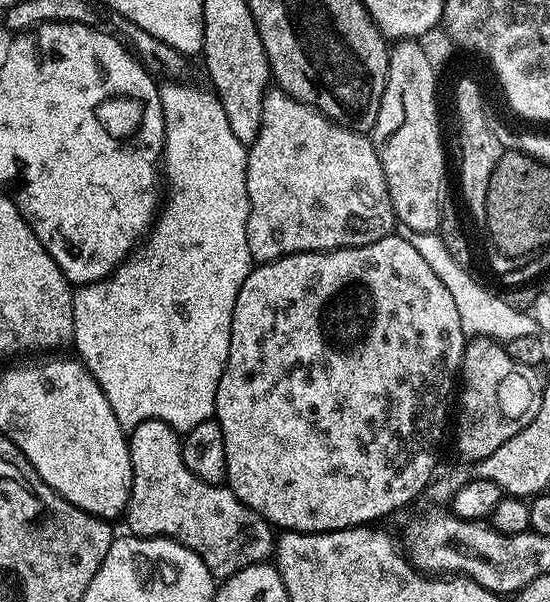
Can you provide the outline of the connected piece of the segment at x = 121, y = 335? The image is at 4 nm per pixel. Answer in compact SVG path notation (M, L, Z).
M166 82L161 85L162 117L166 127L166 141L162 147L160 161L161 171L166 176L166 184L170 193L164 196L164 203L147 231L144 239L134 251L102 280L93 280L91 284L83 284L74 292L74 338L73 347L78 347L77 359L86 365L86 369L96 378L100 390L104 390L104 398L108 398L108 406L112 406L112 414L116 414L116 422L120 422L123 430L136 427L145 420L164 422L175 432L190 432L200 422L211 419L216 402L216 386L220 386L220 378L224 374L224 366L228 362L230 335L232 334L232 310L236 306L236 294L240 294L240 286L244 286L244 278L248 278L252 267L248 250L248 214L250 199L248 198L248 182L246 181L247 145L232 134L232 126L228 126L228 114L224 114L224 106L213 91L205 92L202 88L193 88L190 84Z

